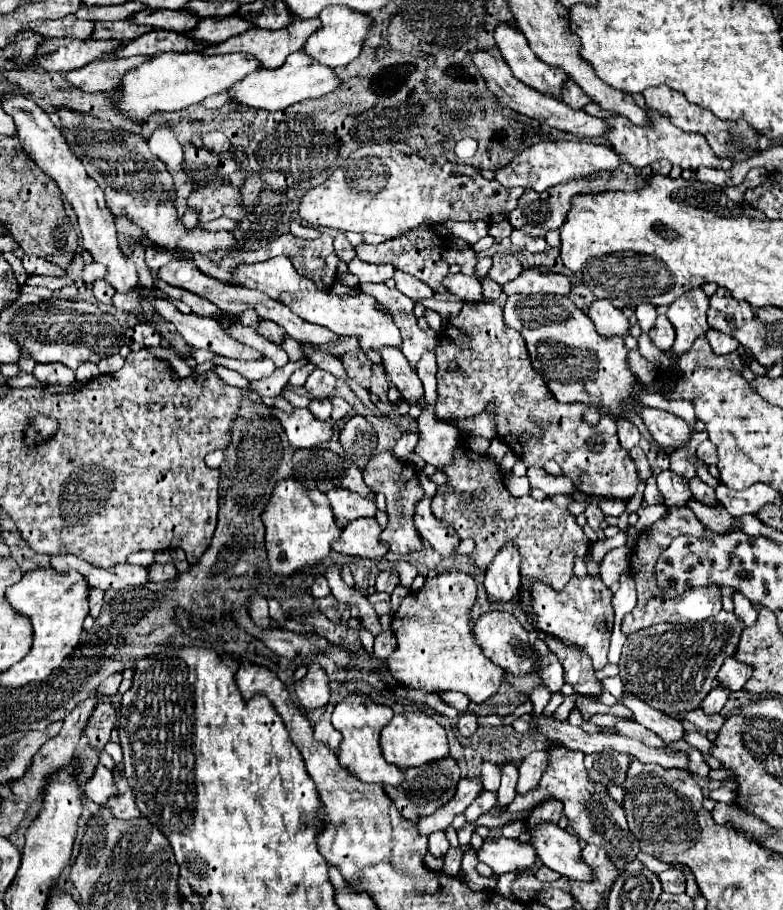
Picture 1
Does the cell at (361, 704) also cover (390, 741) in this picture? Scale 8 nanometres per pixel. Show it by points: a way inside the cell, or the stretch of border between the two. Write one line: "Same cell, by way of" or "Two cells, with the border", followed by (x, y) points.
Two cells, with the border (396, 711), (396, 715), (381, 729), (379, 743), (383, 757), (389, 763), (394, 763), (399, 769), (404, 770)

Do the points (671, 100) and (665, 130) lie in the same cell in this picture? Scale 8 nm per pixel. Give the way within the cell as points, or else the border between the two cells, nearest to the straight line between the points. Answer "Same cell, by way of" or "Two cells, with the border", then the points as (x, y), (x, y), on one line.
Two cells, with the border (648, 110), (667, 114), (671, 123), (683, 131), (703, 134), (715, 155), (718, 155), (720, 159)

